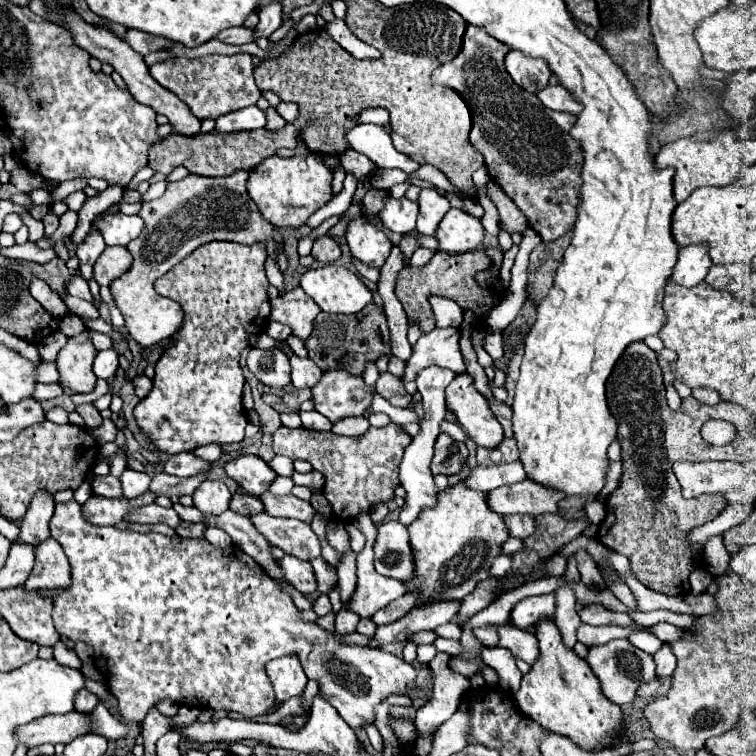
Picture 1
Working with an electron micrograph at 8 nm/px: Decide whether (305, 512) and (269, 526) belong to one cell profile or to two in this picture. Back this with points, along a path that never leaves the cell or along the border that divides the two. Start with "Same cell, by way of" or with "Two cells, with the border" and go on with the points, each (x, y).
Two cells, with the border (265, 512), (268, 512), (268, 515), (273, 515), (274, 517), (299, 519), (300, 521), (304, 521), (304, 523), (310, 524)

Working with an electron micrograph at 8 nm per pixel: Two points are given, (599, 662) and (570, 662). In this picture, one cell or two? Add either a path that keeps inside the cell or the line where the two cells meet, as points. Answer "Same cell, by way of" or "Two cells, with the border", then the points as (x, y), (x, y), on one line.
Two cells, with the border (585, 657), (593, 674), (600, 681), (602, 693), (612, 703), (621, 706)

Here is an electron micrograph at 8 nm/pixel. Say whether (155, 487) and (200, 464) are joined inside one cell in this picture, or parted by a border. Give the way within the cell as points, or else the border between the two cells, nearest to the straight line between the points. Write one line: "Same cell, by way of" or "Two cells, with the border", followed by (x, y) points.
Two cells, with the border (162, 469), (166, 473), (171, 473), (172, 475), (177, 475), (180, 477), (196, 476), (199, 474), (207, 473)

